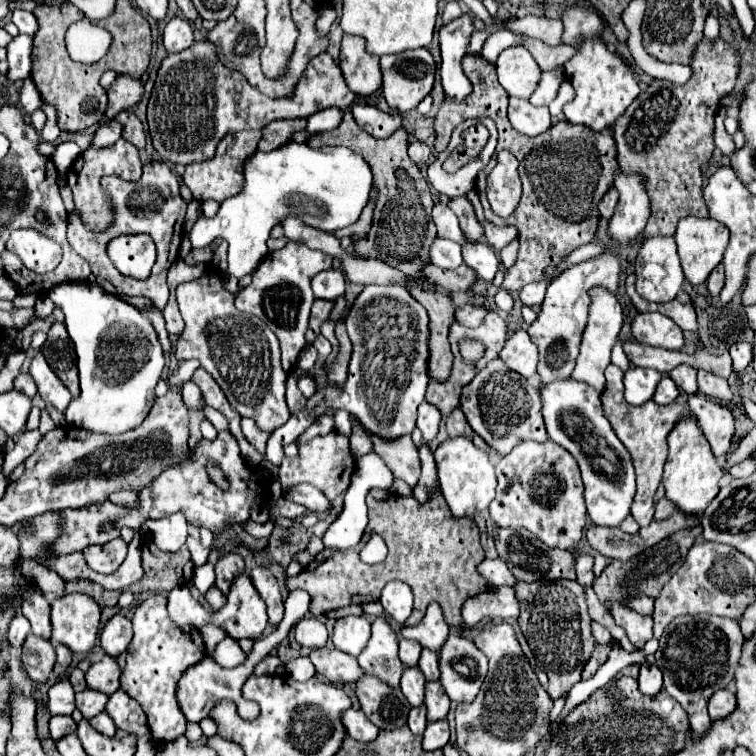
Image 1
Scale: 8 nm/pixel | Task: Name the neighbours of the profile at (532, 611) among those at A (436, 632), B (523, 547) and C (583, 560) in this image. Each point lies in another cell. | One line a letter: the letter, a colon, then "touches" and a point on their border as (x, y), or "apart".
A: apart
B: touches (545, 579)
C: touches (580, 585)

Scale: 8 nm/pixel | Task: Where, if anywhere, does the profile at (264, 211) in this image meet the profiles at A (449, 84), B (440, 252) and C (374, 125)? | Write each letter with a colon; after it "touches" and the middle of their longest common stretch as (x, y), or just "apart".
A: apart
B: apart
C: apart

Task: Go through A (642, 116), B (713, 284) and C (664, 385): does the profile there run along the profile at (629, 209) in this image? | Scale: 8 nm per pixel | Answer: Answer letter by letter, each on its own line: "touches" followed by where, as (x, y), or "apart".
A: touches (646, 192)
B: apart
C: apart

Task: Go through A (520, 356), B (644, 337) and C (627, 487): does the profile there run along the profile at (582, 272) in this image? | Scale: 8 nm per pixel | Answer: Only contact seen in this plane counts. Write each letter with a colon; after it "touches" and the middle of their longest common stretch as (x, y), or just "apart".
A: touches (536, 346)
B: apart
C: touches (555, 380)

